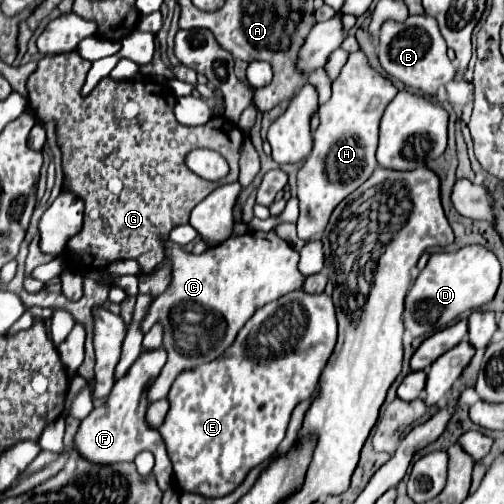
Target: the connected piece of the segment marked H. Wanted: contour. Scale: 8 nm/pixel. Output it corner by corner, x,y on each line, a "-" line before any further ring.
362,50
350,54
340,76
332,82
332,98
318,110
320,126
314,136
314,148
298,172
300,240
310,240
322,234
334,208
362,182
366,182
378,166
374,156
378,148
378,122
384,114
384,106
396,94
396,86
368,64

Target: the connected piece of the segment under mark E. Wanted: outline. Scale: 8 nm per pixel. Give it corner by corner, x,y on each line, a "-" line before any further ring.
294,290
258,310
222,358
182,372
170,388
170,410
164,424
158,428
174,464
176,484
182,486
184,492
208,498
220,498
236,490
246,474
278,448
294,406
308,400
316,390
320,372
334,350
336,336
338,324
332,298
324,292
308,294
304,290

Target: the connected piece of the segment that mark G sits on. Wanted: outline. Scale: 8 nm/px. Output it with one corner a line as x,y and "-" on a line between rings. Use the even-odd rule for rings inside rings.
72,50
72,52
64,52
64,54
54,54
54,56
44,56
44,58
42,58
42,60
40,60
40,62
38,62
38,68
36,68
36,72
34,72
34,74
32,74
32,76
30,76
30,78
28,78
28,92
30,92
30,100
32,100
32,110
34,110
34,112
36,112
36,116
38,116
38,118
40,118
40,120
54,120
54,122
56,122
56,138
58,138
58,146
60,146
60,152
62,152
62,172
64,172
64,184
62,184
62,188
64,188
64,190
70,190
70,192
72,192
72,194
74,194
74,196
78,196
78,198
80,198
80,200
82,200
82,202
84,202
84,228
82,228
82,230
80,230
80,232
78,232
78,234
76,234
76,236
74,236
74,238
70,238
70,240
68,240
68,244
66,244
66,262
68,262
68,266
72,266
72,268
74,268
74,270
76,270
76,272
80,272
80,274
86,274
86,272
92,272
92,270
104,270
104,268
106,268
106,266
110,266
110,264
112,264
112,262
116,262
116,260
122,260
122,258
134,258
134,260
138,260
138,264
140,264
140,266
142,266
142,270
154,270
154,268
158,268
158,266
160,266
160,264
162,264
162,262
164,262
164,258
166,258
166,254
164,254
164,242
166,242
166,240
168,240
168,236
170,236
170,230
172,230
172,228
176,228
176,226
180,226
180,224
186,224
186,222
188,222
188,218
190,218
190,212
192,212
192,210
194,210
194,206
196,206
196,204
198,204
198,202
202,202
202,200
204,200
204,198
206,198
206,196
208,196
208,194
210,194
210,192
212,192
212,190
214,190
214,188
218,188
218,186
222,186
222,184
228,184
228,182
234,182
234,180
238,180
238,158
240,158
240,146
242,146
242,142
244,142
244,134
242,134
242,130
240,130
240,128
238,128
238,126
236,126
236,124
234,124
234,122
226,122
226,118
212,118
212,120
210,120
210,122
208,122
208,124
204,124
204,126
184,126
184,124
180,124
180,122
178,122
178,120
176,120
176,116
174,116
174,106
176,106
176,96
174,96
174,94
172,94
172,90
170,90
170,88
168,88
168,86
160,86
160,82
156,82
156,80
144,80
144,82
142,82
142,80
130,80
130,82
116,82
116,80
112,80
112,78
110,78
110,76
108,76
108,78
102,78
102,80
100,80
100,82
98,82
98,88
94,88
94,92
92,92
92,94
88,94
88,96
82,96
82,94
80,94
80,90
82,90
82,86
84,86
84,82
86,82
86,74
88,74
88,70
90,70
90,66
92,66
92,62
90,62
90,60
84,60
84,58
82,58
82,56
80,56
80,54
78,54
78,50
-
128,100
134,100
134,102
136,102
136,104
138,104
138,106
140,106
140,120
142,120
142,122
140,122
140,120
122,120
122,122
120,122
120,126
118,126
118,124
114,124
114,118
118,118
118,116
120,116
120,114
118,114
118,112
122,112
122,106
124,106
124,104
126,104
126,102
128,102
-
198,148
212,148
212,150
214,150
214,152
218,152
218,154
222,154
222,156
224,156
224,160
226,160
226,162
228,162
228,166
230,166
230,172
228,172
228,176
226,176
226,178
222,178
222,180
220,180
220,182
222,182
222,184
218,184
218,180
216,180
216,182
208,182
208,180
204,180
204,178
200,178
200,176
198,176
198,174
194,174
194,172
192,172
192,170
190,170
190,168
188,168
188,166
186,166
186,156
188,156
188,154
190,154
190,152
192,152
192,150
198,150
-
112,178
118,178
118,180
120,180
120,182
122,182
122,190
120,190
120,192
118,192
118,194
114,194
114,192
110,192
110,190
108,190
108,182
110,182
110,180
112,180

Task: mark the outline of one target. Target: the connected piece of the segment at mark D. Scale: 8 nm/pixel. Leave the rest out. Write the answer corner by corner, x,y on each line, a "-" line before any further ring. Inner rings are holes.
466,246
458,252
432,254
416,282
412,284
404,304
404,326
418,336
430,336
442,326
450,326
462,312
476,310
490,302
500,284
500,262
482,246

